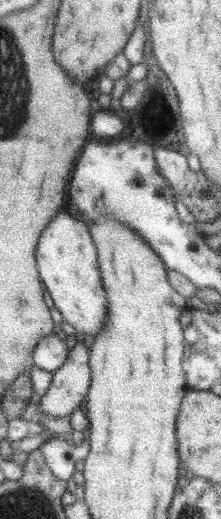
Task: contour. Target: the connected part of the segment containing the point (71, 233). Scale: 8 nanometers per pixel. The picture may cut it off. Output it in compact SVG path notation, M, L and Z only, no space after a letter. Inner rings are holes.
M60 209L41 231L34 255L40 281L45 285L54 307L60 312L62 321L70 324L75 332L81 332L83 335L89 334L89 336L94 337L104 327L108 310L106 292L101 282L96 257L96 248L88 227L83 221L77 220L77 218Z

